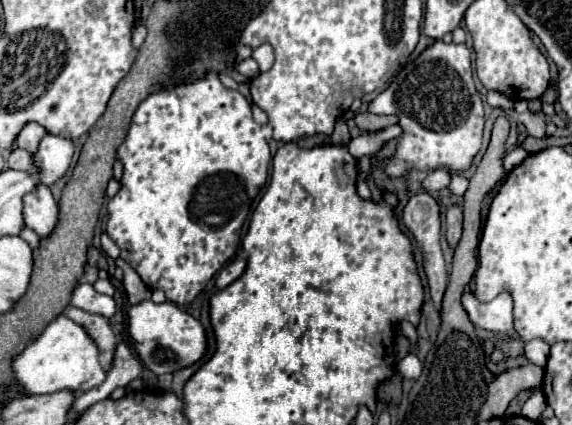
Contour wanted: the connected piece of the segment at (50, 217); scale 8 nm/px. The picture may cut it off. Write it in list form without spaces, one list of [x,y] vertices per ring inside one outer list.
[[[38,187],[28,199],[24,199],[24,223],[38,233],[40,239],[46,239],[58,225],[58,203],[54,201],[48,187]]]

